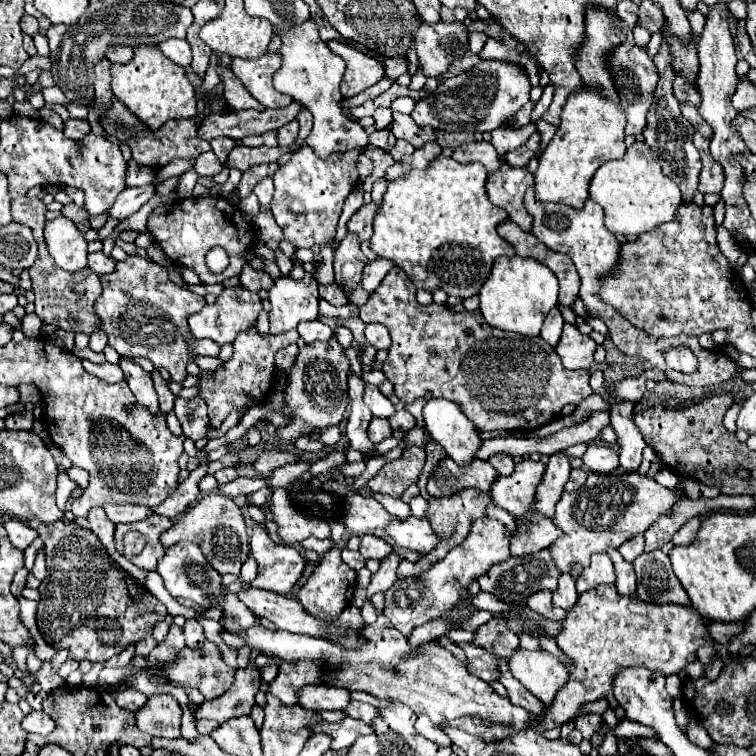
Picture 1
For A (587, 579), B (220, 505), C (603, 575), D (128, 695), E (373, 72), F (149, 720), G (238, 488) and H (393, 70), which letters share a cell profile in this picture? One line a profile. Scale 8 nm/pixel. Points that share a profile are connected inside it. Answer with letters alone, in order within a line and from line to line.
A C
B
D
E
F
G
H

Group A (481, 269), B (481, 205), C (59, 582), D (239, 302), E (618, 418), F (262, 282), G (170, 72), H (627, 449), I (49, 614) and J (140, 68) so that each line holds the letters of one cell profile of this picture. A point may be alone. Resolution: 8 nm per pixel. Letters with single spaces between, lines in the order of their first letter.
A B
C I
D
E H
F
G J

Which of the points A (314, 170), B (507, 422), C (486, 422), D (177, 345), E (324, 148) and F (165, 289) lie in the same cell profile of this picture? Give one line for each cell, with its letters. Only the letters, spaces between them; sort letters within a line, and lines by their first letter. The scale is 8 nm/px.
A
B C
D F
E

